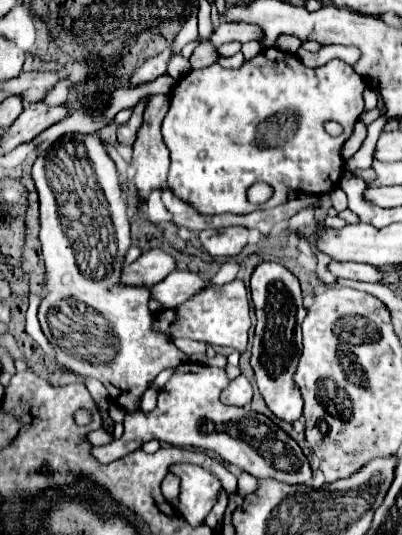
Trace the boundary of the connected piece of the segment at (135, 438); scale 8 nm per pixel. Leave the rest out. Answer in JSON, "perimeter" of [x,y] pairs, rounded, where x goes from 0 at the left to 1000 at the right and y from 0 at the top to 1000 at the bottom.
{"perimeter":[[[453,677],[433,688],[433,699],[393,736],[393,759],[378,770],[313,770],[308,815],[264,834],[234,834],[224,849],[249,867],[274,867],[358,826],[388,819],[428,834],[488,834],[512,837],[552,852],[567,867],[597,871],[637,893],[687,893],[716,905],[761,905],[776,893],[771,867],[746,834],[672,781],[627,770],[617,763],[557,759],[547,751],[547,729],[567,718],[557,688],[527,688],[493,677]]]}

